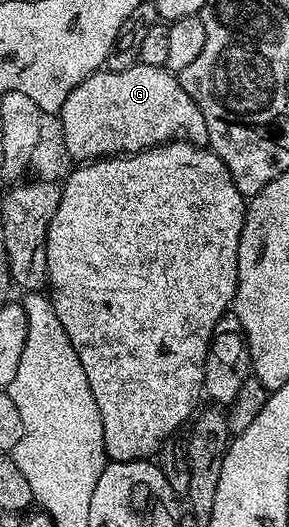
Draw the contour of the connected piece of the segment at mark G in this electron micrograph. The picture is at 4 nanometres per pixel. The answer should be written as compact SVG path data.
M137 63L129 66L129 70L93 72L89 78L76 83L73 94L65 98L65 106L57 115L64 128L65 147L75 162L143 152L146 148L168 144L171 140L187 140L202 148L209 145L209 130L205 127L201 106L197 106L197 102L185 94L185 86L181 86L178 75L168 72L166 67Z

